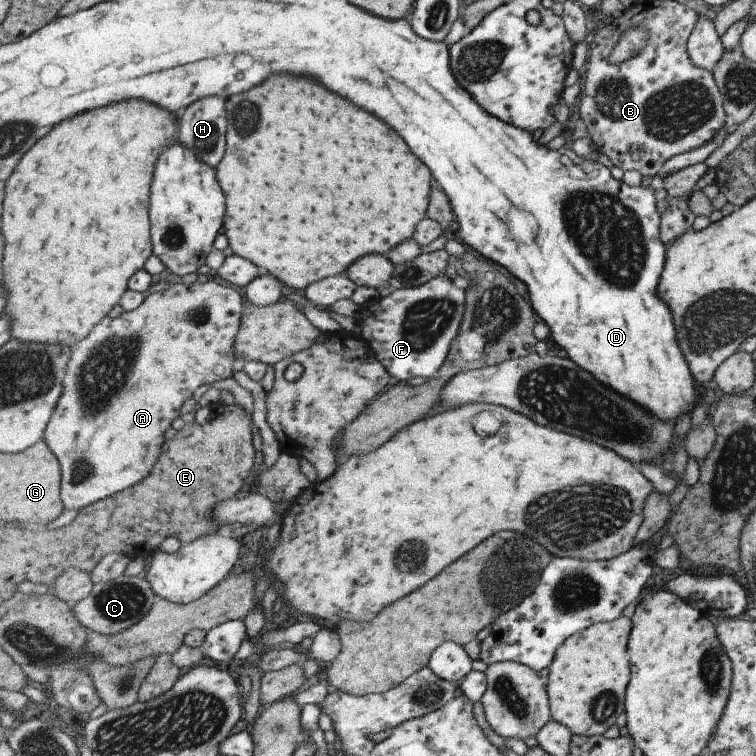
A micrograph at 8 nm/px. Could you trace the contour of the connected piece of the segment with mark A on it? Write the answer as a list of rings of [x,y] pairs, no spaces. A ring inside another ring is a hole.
[[[208,279],[208,281],[199,283],[194,282],[191,285],[185,285],[181,282],[171,285],[167,290],[161,290],[151,293],[139,308],[129,312],[124,311],[123,316],[119,318],[108,318],[101,320],[91,335],[87,339],[73,344],[72,359],[69,362],[68,372],[65,374],[64,394],[60,398],[56,411],[53,413],[52,420],[46,428],[44,439],[56,453],[60,460],[62,468],[62,491],[61,500],[65,510],[81,510],[91,506],[100,500],[107,499],[110,496],[123,492],[151,476],[153,468],[161,460],[163,454],[163,445],[167,442],[165,431],[171,428],[171,422],[181,416],[183,404],[190,398],[193,398],[193,392],[201,386],[216,384],[221,380],[227,380],[233,376],[233,364],[235,364],[235,348],[238,335],[240,334],[240,325],[244,308],[247,306],[247,300],[237,290],[231,286],[225,286],[217,280]]]

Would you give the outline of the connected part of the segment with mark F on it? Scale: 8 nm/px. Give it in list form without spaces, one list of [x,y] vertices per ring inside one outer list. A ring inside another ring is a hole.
[[[441,274],[423,286],[397,289],[386,297],[371,299],[361,305],[357,316],[357,322],[361,326],[361,338],[391,374],[394,383],[409,382],[415,376],[431,380],[440,372],[463,324],[465,300],[468,300],[465,285],[461,279],[452,281],[445,274]]]

